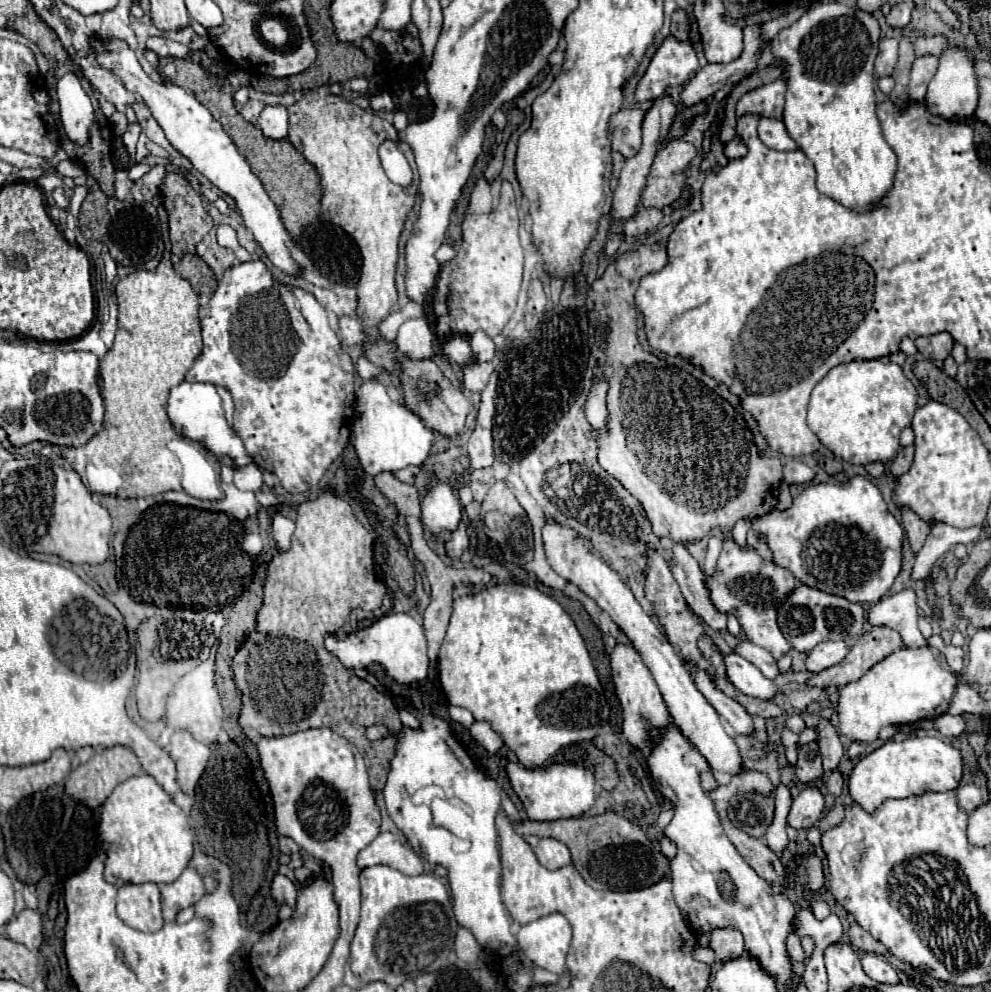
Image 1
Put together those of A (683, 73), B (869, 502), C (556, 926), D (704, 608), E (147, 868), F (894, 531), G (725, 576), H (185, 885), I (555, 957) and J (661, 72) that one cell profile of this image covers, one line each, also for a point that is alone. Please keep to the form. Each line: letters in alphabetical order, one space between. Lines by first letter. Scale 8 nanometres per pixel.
A J
B F
C I
D
E
G
H

